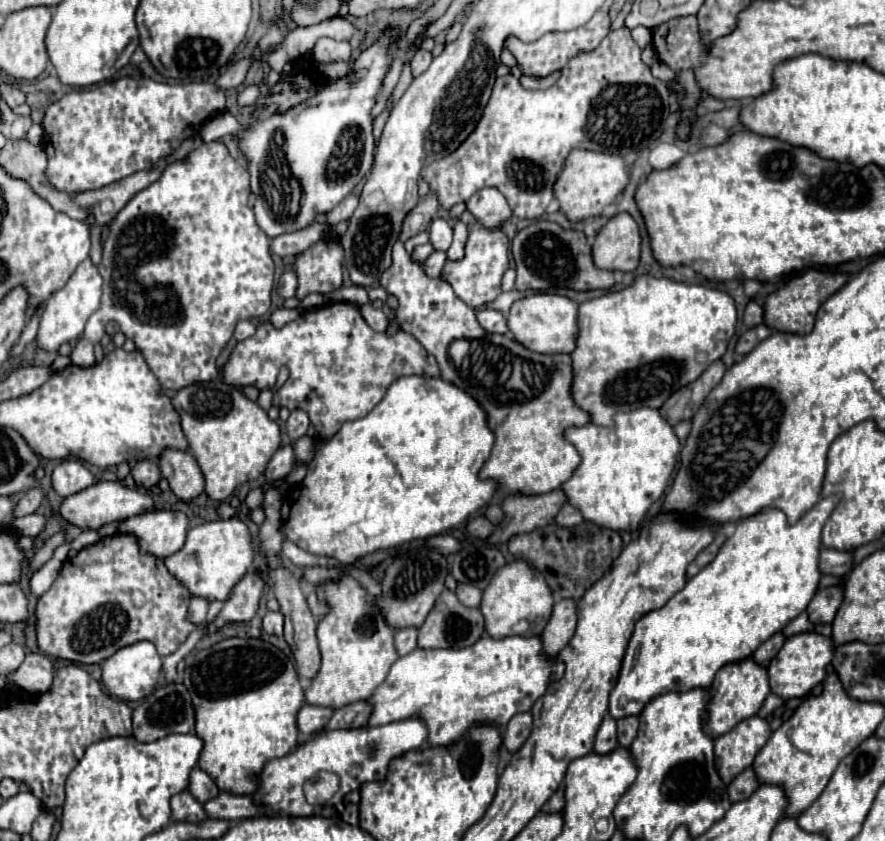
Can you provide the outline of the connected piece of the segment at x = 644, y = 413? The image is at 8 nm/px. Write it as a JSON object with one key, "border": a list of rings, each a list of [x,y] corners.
{"border":[[[636,409],[628,413],[614,415],[614,427],[598,427],[586,423],[578,429],[566,429],[564,439],[576,447],[580,453],[580,465],[574,469],[568,481],[562,483],[562,491],[572,507],[576,507],[586,521],[594,525],[614,529],[614,531],[634,531],[648,513],[648,509],[662,497],[666,485],[674,473],[676,455],[680,453],[680,441],[674,435],[672,427],[662,421],[662,415],[656,409]]]}

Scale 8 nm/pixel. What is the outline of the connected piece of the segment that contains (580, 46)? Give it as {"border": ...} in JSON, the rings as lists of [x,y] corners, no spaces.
{"border":[[[598,11],[586,25],[566,31],[566,33],[546,33],[544,37],[540,37],[534,43],[522,43],[516,37],[508,37],[506,39],[506,49],[510,49],[514,53],[514,57],[518,59],[522,71],[526,75],[534,75],[534,77],[548,77],[552,71],[562,69],[572,57],[580,55],[582,51],[590,51],[594,47],[598,47],[598,43],[608,35],[610,31],[610,17],[608,11]]]}

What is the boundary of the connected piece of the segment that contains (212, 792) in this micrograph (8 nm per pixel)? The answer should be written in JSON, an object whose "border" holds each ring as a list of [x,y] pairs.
{"border":[[[194,767],[192,773],[190,773],[190,781],[188,781],[188,793],[196,801],[206,803],[210,797],[216,797],[220,791],[218,791],[218,787],[214,785],[214,781],[210,779],[208,773],[204,773],[202,769]]]}

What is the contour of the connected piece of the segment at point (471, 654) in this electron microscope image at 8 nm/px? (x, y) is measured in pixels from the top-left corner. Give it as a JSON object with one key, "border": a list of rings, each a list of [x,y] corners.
{"border":[[[486,635],[464,649],[414,649],[392,665],[384,683],[368,697],[372,713],[366,725],[386,725],[390,721],[402,721],[418,715],[428,727],[426,741],[432,747],[450,745],[458,741],[466,733],[466,729],[474,725],[474,721],[506,727],[506,723],[516,713],[526,713],[532,709],[534,701],[546,693],[546,685],[552,681],[552,677],[562,677],[562,663],[542,655],[540,637],[526,639],[514,635],[504,639],[492,639]]]}

